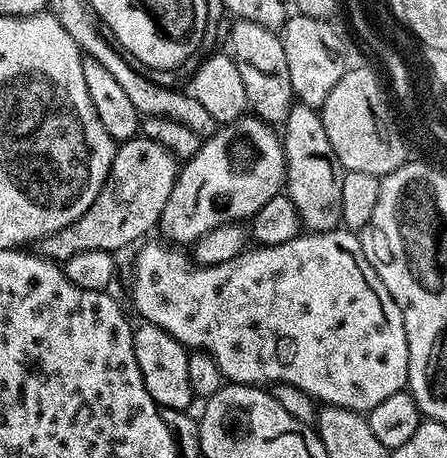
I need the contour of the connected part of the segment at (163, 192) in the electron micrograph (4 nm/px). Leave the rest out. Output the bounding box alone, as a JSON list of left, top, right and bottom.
[37,136,179,262]

